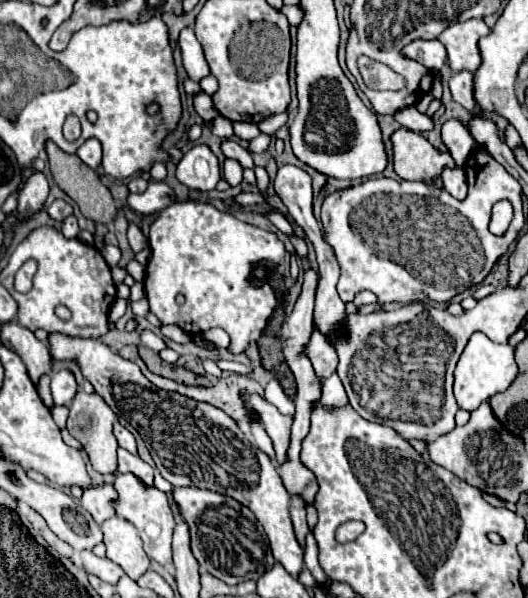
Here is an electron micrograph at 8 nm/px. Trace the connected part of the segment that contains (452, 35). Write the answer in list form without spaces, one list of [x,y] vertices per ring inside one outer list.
[[[471,18],[467,22],[451,24],[441,36],[441,44],[447,48],[449,66],[453,72],[477,72],[481,66],[481,52],[477,48],[477,40],[485,34],[489,34],[491,28],[477,18]]]

